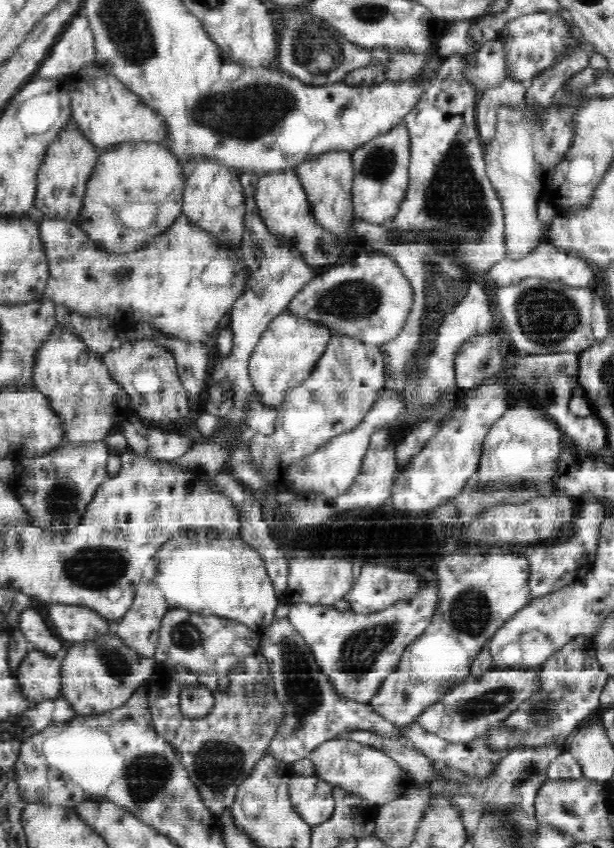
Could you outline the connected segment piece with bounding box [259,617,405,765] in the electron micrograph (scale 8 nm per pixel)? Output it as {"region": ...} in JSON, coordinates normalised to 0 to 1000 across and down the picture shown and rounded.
{"region":[[[467,728],[446,730],[440,738],[425,743],[423,752],[422,767],[438,782],[443,810],[463,830],[463,851],[436,880],[450,895],[463,895],[476,902],[489,894],[503,894],[520,876],[567,862],[603,861],[632,870],[660,873],[651,858],[612,842],[599,829],[567,825],[544,814],[515,783],[507,764],[492,756],[490,748]]]}

